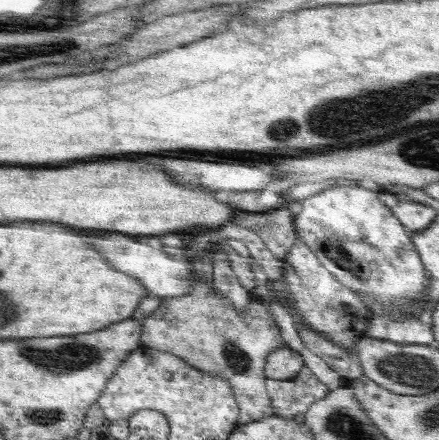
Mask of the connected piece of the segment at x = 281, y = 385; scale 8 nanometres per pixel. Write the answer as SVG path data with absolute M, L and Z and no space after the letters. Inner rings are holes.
M307 366L293 380L268 380L267 387L274 412L286 420L294 419L300 412L306 414L312 404L329 394L328 387Z

